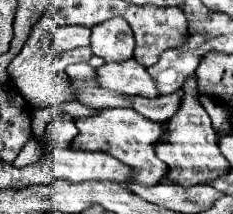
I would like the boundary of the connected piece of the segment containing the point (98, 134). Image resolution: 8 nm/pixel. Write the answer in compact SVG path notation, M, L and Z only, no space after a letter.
M131 108L99 110L95 116L77 118L75 124L79 128L79 134L75 136L73 144L81 150L111 154L119 162L133 168L133 174L131 174L129 182L143 184L143 186L155 186L167 174L167 164L161 162L155 154L155 146L157 146L157 142L163 140L163 134L165 134L163 124L153 122L149 118L143 118L139 112L135 112Z

